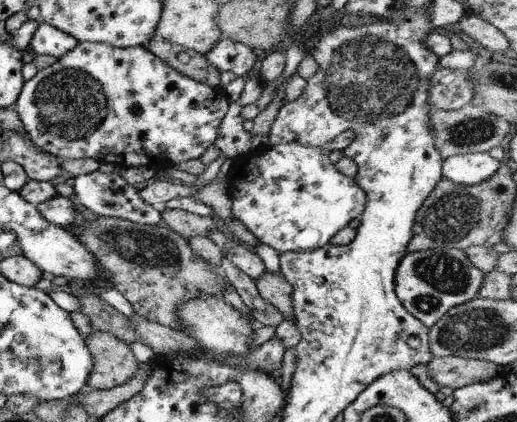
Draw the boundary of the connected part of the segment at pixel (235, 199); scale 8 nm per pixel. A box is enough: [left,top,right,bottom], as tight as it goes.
[225,130,366,254]

